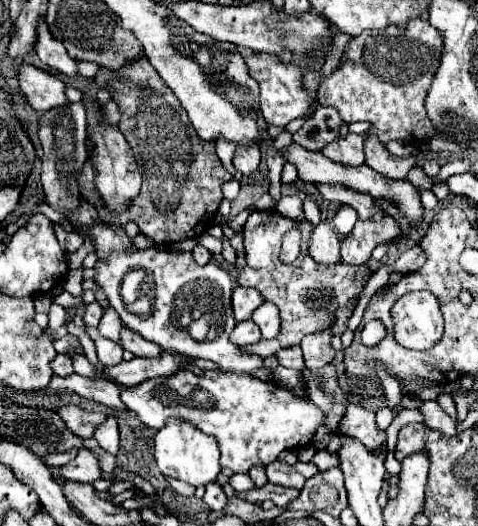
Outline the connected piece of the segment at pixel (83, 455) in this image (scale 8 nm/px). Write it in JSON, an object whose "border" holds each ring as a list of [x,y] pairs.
{"border":[[[81,449],[79,455],[71,463],[67,463],[63,467],[53,467],[51,473],[59,475],[59,479],[77,479],[81,483],[93,483],[103,477],[99,459],[89,449]]]}

